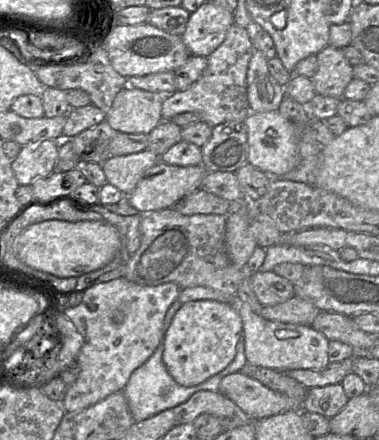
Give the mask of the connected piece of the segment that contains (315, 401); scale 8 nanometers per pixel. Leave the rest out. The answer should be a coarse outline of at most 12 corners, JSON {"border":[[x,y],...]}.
{"border":[[341,383],[308,388],[301,410],[331,418],[349,399]]}

